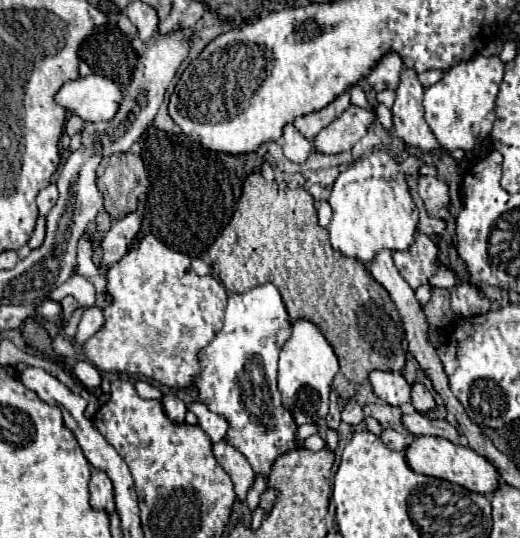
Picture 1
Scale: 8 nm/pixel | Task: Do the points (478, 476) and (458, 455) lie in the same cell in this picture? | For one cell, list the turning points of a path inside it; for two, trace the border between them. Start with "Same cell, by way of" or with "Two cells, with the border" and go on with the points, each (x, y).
Same cell, by way of (478, 471)

